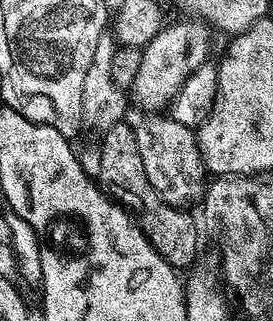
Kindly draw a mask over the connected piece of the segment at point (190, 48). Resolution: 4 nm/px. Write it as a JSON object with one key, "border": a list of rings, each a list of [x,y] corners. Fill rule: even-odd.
{"border":[[[189,16],[182,18],[185,18],[182,22],[170,21],[162,26],[155,40],[151,40],[143,47],[143,61],[131,87],[132,101],[136,105],[138,102],[142,106],[140,108],[142,111],[157,112],[168,107],[190,75],[199,67],[206,65],[208,58],[205,57],[209,54],[210,27],[201,20],[192,22],[193,18]]]}

